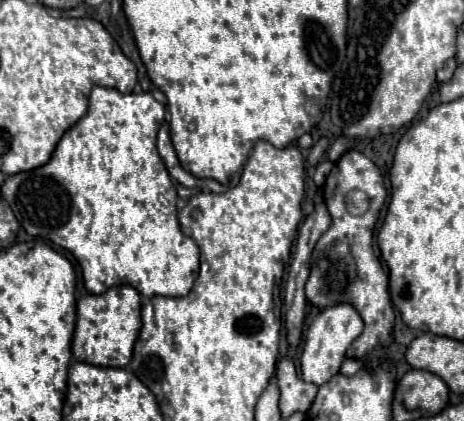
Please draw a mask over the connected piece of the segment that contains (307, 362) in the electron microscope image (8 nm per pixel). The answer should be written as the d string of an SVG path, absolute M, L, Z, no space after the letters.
M340 302L340 304L334 304L330 308L324 308L314 318L314 322L310 324L308 334L306 334L304 352L302 352L302 358L300 358L302 380L312 382L312 384L326 384L326 380L336 376L342 360L346 358L348 346L362 334L362 330L364 330L364 322L362 322L360 314L356 312L356 308L352 304Z

